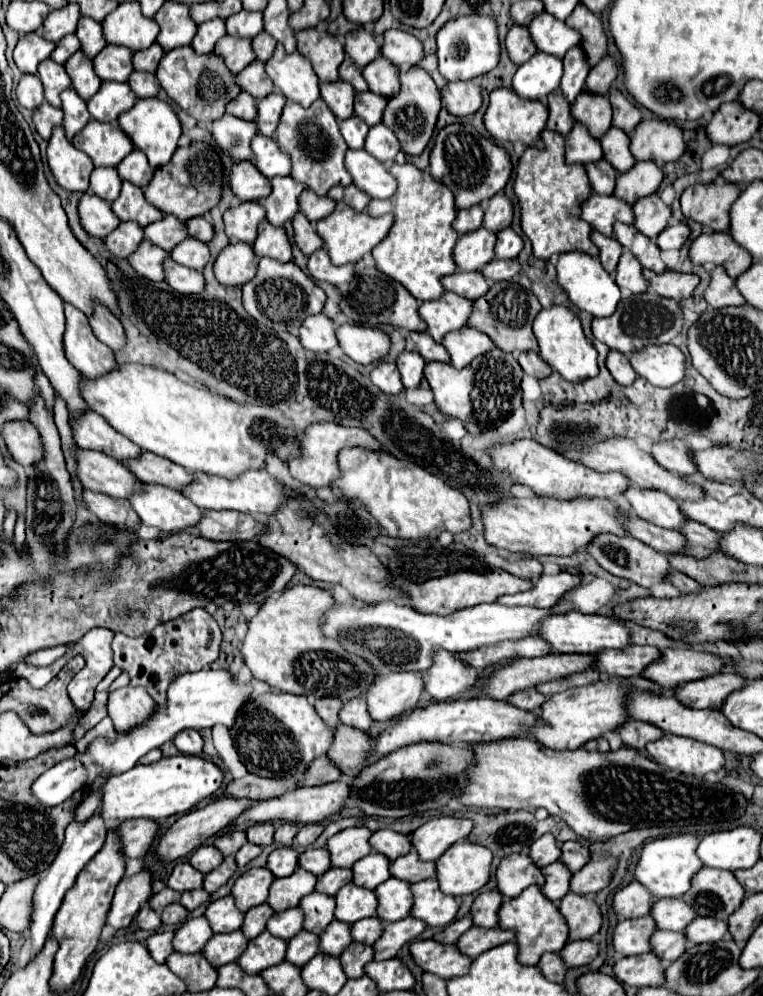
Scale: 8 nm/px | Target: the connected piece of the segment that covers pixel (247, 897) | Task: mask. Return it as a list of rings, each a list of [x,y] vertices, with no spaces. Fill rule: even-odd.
[[[250,868],[242,876],[236,878],[232,886],[234,902],[240,912],[248,912],[252,906],[264,904],[268,898],[268,888],[274,882],[272,872],[268,868]]]

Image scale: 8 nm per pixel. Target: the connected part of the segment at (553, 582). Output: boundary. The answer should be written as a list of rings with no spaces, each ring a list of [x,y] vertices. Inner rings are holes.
[[[560,572],[556,576],[542,574],[536,582],[536,586],[522,594],[502,596],[498,602],[508,606],[534,606],[534,608],[552,608],[558,604],[558,600],[564,598],[566,592],[576,588],[580,584],[580,576],[570,572]]]

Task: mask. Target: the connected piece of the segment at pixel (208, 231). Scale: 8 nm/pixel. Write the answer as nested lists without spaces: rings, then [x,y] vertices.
[[[196,216],[196,218],[186,220],[186,228],[188,228],[188,236],[192,236],[200,242],[212,240],[212,224],[210,224],[208,216]]]

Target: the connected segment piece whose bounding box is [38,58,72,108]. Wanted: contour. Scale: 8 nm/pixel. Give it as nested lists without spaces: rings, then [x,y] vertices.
[[[46,58],[44,62],[40,62],[38,66],[38,78],[42,80],[42,86],[44,86],[44,98],[48,100],[48,104],[52,104],[54,108],[60,108],[62,102],[60,102],[60,92],[70,88],[70,78],[64,70],[62,64],[56,64],[54,60]]]

